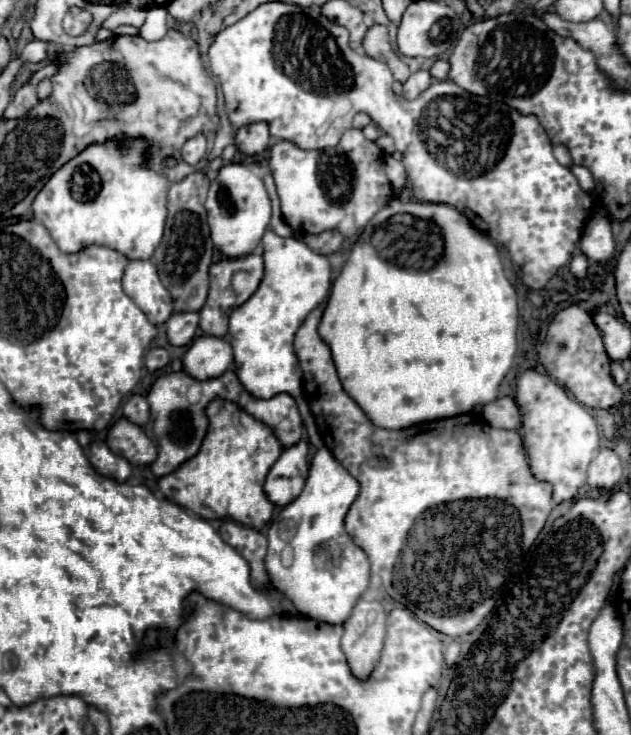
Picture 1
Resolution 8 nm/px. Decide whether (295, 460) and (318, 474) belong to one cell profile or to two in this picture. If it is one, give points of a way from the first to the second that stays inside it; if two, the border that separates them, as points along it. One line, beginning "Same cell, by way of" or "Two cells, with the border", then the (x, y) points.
Two cells, with the border (283, 506), (291, 503), (301, 494), (306, 483), (307, 472), (310, 469), (309, 459), (312, 453)

